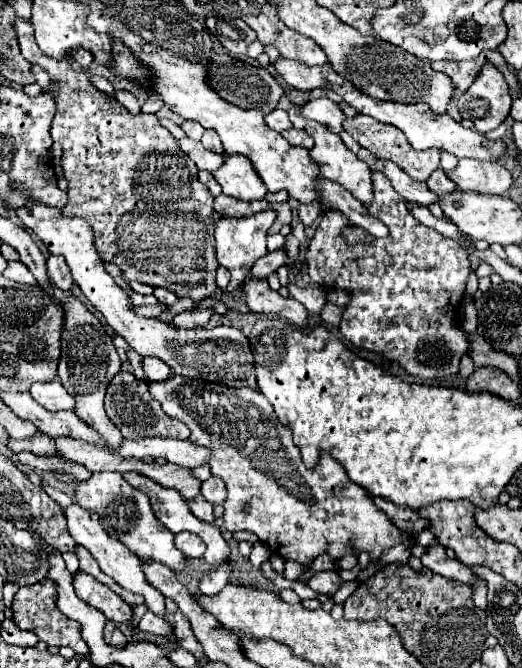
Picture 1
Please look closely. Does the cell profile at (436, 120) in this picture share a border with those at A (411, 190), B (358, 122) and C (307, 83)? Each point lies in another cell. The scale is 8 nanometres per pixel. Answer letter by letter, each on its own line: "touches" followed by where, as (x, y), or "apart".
A: apart
B: touches (401, 131)
C: touches (336, 83)

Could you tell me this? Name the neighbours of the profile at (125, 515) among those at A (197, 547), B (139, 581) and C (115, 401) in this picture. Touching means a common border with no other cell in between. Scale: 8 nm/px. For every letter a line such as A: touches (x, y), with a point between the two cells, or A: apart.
A: touches (177, 547)
B: touches (107, 532)
C: apart

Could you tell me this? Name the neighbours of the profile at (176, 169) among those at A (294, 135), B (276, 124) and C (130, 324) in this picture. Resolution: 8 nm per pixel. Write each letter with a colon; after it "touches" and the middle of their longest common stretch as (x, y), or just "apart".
A: apart
B: apart
C: touches (91, 229)

